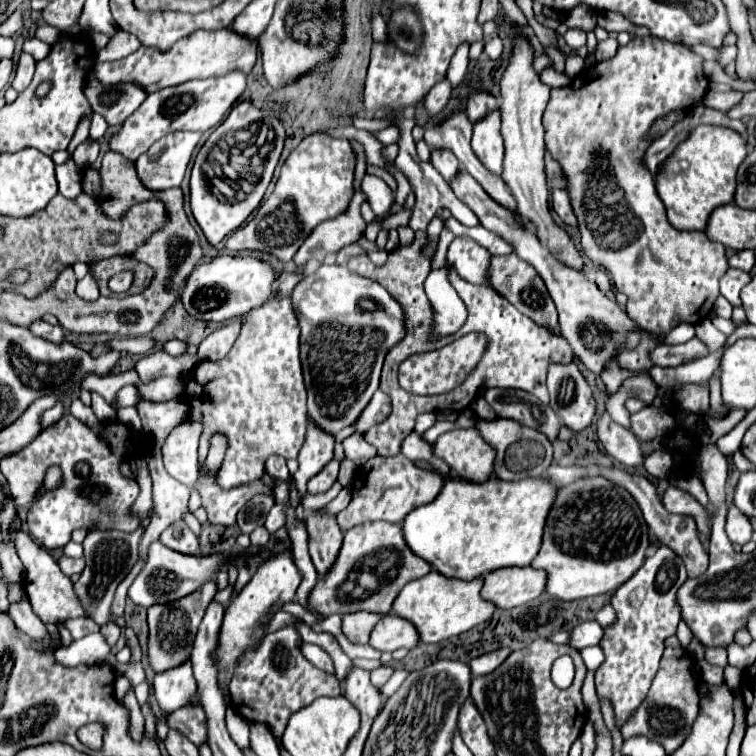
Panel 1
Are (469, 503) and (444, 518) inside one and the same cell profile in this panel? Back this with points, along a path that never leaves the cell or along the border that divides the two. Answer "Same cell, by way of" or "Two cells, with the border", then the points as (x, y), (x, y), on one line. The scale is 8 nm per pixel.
Same cell, by way of (456, 514)

